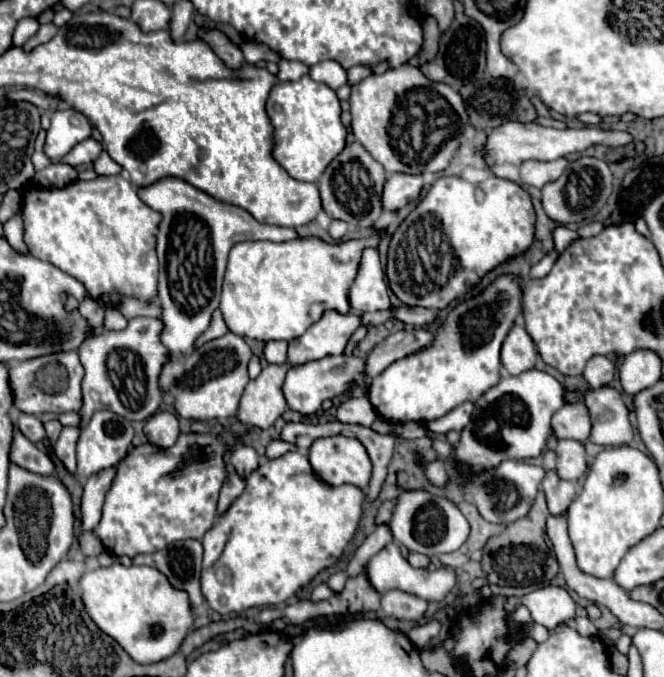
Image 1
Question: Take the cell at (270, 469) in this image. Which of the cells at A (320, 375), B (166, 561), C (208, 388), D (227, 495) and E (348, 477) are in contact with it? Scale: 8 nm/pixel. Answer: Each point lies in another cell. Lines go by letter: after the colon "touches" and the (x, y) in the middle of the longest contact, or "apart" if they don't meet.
A: apart
B: touches (201, 573)
C: apart
D: touches (235, 499)
E: touches (326, 481)

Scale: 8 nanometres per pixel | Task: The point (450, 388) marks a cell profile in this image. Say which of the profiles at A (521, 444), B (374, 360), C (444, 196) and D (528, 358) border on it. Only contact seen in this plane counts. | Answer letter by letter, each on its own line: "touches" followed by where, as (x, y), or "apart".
A: touches (488, 390)
B: touches (407, 355)
C: touches (461, 299)
D: touches (503, 341)

